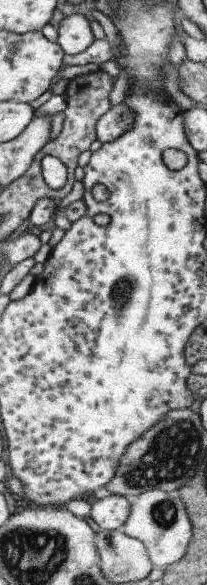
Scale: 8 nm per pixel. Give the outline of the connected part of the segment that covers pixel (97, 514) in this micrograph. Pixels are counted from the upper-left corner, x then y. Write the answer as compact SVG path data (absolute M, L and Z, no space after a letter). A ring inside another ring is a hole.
M120 495L104 496L90 502L90 518L100 529L120 530L130 510L129 498Z

